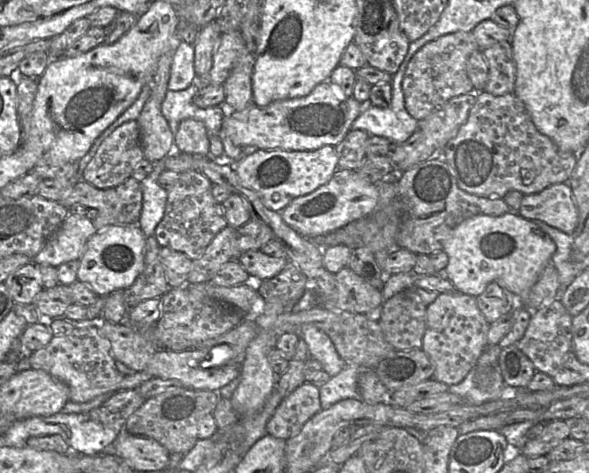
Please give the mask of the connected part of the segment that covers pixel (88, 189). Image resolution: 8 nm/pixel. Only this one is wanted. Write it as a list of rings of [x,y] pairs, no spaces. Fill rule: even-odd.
[[[131,177],[120,185],[109,189],[98,189],[88,182],[80,181],[71,185],[57,203],[66,209],[74,204],[83,205],[88,209],[96,209],[98,216],[91,222],[97,231],[101,231],[112,226],[137,225],[142,209],[142,190],[140,183]]]

